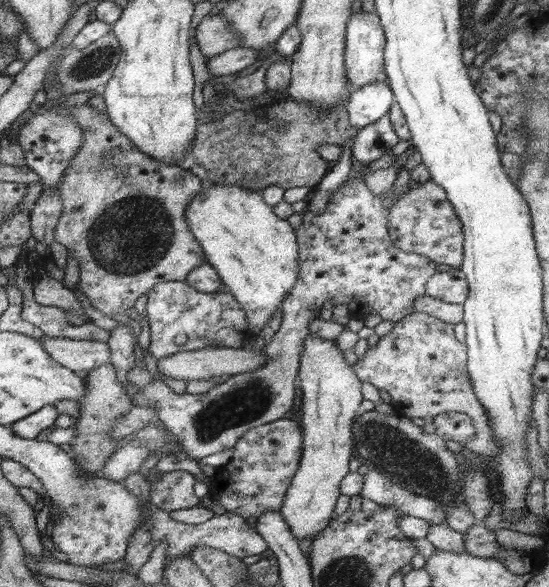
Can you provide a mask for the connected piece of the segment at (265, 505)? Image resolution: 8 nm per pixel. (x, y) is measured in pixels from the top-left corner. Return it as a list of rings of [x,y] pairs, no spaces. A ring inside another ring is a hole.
[[[283,417],[278,421],[250,429],[235,444],[231,460],[225,466],[216,468],[215,475],[211,478],[210,496],[223,506],[225,512],[239,514],[244,519],[256,519],[263,512],[277,512],[282,509],[283,499],[286,498],[287,490],[292,484],[291,480],[298,473],[302,454],[302,429],[295,420]]]

